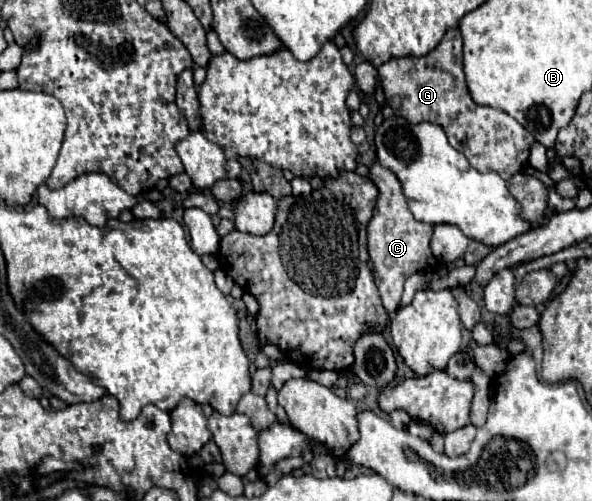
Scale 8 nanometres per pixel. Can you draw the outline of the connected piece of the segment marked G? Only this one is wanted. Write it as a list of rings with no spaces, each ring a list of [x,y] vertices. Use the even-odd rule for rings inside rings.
[[[449,28],[445,32],[443,40],[437,44],[437,48],[433,48],[429,54],[425,54],[421,58],[391,58],[389,62],[385,62],[379,68],[385,100],[393,108],[395,116],[401,116],[409,122],[423,122],[423,120],[425,122],[441,122],[441,126],[445,126],[445,134],[447,134],[451,146],[461,150],[475,170],[481,170],[481,172],[493,170],[503,180],[509,180],[513,174],[517,174],[525,168],[525,164],[529,160],[529,146],[535,142],[535,138],[515,118],[511,118],[503,110],[489,108],[489,106],[477,106],[471,100],[467,84],[463,80],[465,74],[463,74],[461,48],[463,48],[463,40],[461,40],[459,28]]]

